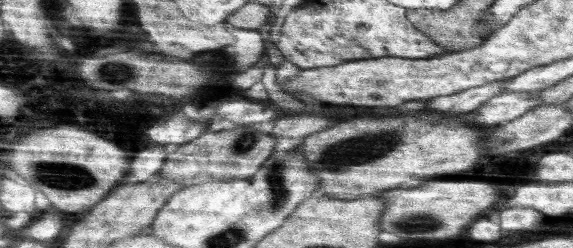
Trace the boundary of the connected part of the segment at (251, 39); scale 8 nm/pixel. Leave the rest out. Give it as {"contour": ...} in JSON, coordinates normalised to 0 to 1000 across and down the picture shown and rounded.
{"contour":[[[391,89],[391,101],[410,161],[408,177],[393,190],[389,206],[394,226],[401,226],[408,242],[412,290],[426,290],[443,250],[454,242],[454,226],[462,210],[461,165],[447,121],[412,113],[412,105],[401,105],[398,89]]]}

